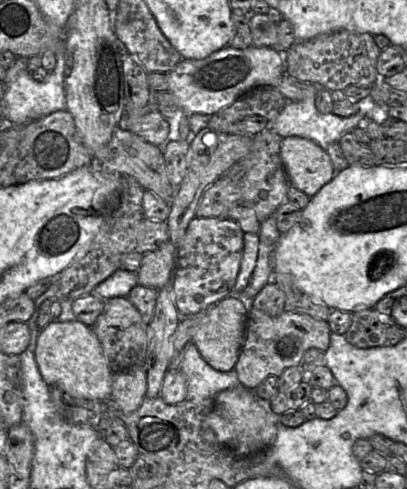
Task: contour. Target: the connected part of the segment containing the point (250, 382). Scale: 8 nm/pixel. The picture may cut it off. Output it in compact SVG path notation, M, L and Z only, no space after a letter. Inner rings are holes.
M251 307L248 311L243 345L234 367L239 385L254 391L267 377L279 377L287 368L300 366L307 349L316 348L324 353L329 346L330 333L327 321L308 314L284 311L277 317L271 317Z

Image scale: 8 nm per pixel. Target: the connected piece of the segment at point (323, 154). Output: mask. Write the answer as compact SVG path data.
M283 138L280 156L289 185L309 197L314 196L337 173L327 151L307 138Z

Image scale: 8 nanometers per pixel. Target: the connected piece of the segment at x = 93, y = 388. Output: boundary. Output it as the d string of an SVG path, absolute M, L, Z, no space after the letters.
M51 321L39 333L35 349L38 370L49 386L56 386L75 398L111 399L113 373L102 346L91 327L77 321Z

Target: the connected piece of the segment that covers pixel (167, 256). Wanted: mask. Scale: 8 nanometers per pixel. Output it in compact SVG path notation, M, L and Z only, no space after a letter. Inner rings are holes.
M170 240L158 249L143 254L137 272L139 285L159 290L172 278L176 269L177 250Z

